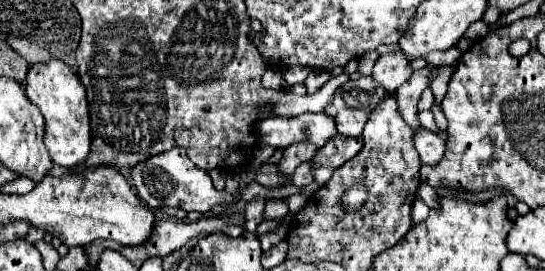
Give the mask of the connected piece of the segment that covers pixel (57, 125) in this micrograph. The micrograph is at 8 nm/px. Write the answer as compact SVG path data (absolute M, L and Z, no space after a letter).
M51 59L45 65L31 65L25 79L25 95L31 103L39 107L39 111L45 117L45 125L47 125L45 147L53 163L67 171L77 171L79 163L87 159L91 147L87 95L79 77L71 71L71 67L67 67L59 59Z

